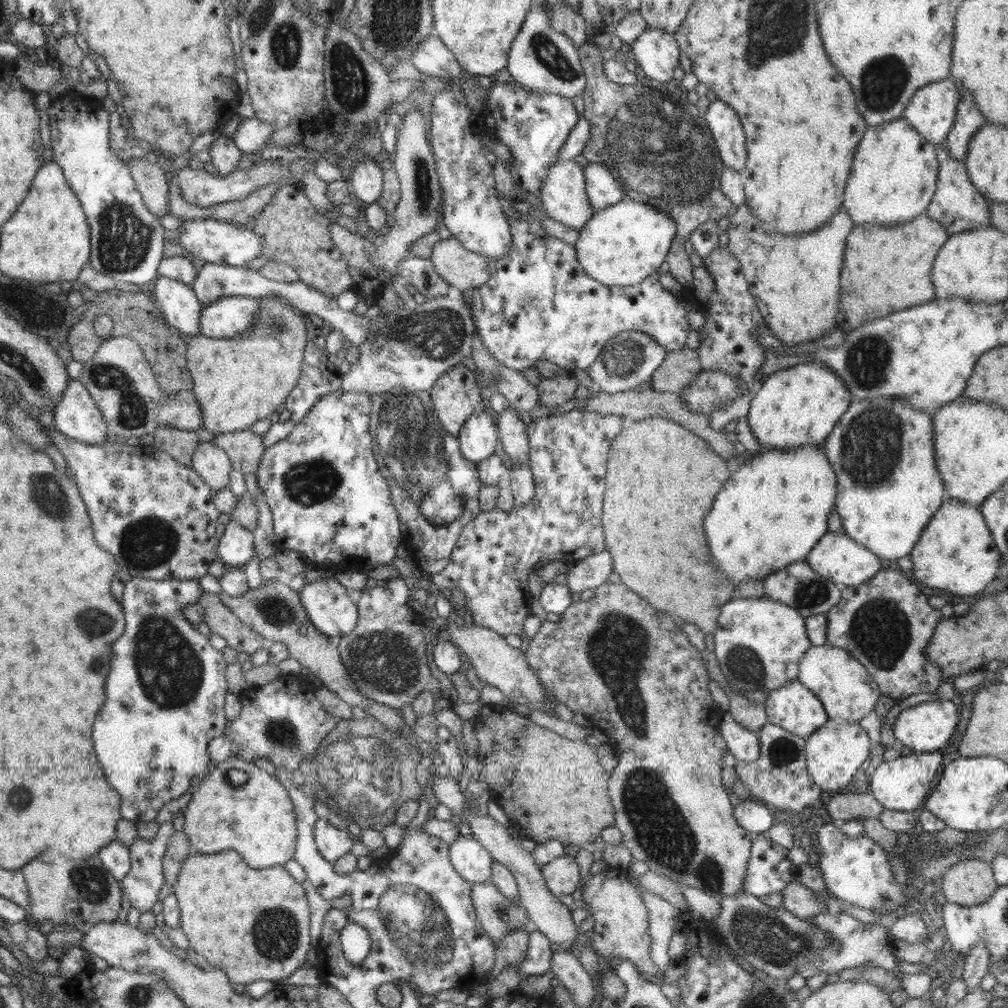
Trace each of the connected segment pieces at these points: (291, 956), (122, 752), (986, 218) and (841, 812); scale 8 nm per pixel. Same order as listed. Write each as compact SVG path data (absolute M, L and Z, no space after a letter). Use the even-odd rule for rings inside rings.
M228 849L214 854L195 852L187 856L180 869L173 893L180 908L180 926L188 936L194 952L202 954L208 964L228 974L232 984L250 984L256 980L274 983L290 978L296 970L307 965L306 954L310 944L310 909L305 891L292 875L282 867L254 870L244 864L240 854Z
M132 577L126 582L121 608L125 614L125 629L118 637L118 640L112 644L112 654L110 654L110 674L106 676L106 702L100 708L98 720L94 720L94 732L92 732L92 740L94 740L94 748L96 748L96 758L98 764L102 766L108 782L112 784L112 788L118 792L121 799L120 812L122 818L133 820L134 823L141 821L142 823L152 822L156 816L161 814L160 809L170 802L177 800L189 792L190 782L192 778L205 776L213 766L208 752L208 743L210 740L225 734L226 730L226 714L225 714L225 697L228 694L228 684L226 679L227 663L221 651L214 649L210 645L209 637L202 635L194 624L192 624L183 614L182 607L186 603L196 603L199 596L202 596L204 590L200 586L198 579L193 580L152 580L146 577Z
M947 142L936 145L936 152L939 160L938 183L926 215L945 226L948 235L974 230L981 226L991 226L988 201L970 183L964 160L956 160L949 154Z
M870 791L865 794L836 795L826 808L830 818L838 824L857 817L878 819L883 809Z

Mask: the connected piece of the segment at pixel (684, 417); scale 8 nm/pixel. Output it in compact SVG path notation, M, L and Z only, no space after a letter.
M641 388L635 389L635 391L622 391L614 394L596 390L596 393L589 399L580 400L579 406L590 412L597 412L602 415L614 414L616 416L628 417L632 421L642 420L649 416L665 416L668 420L677 422L690 432L702 437L707 442L708 447L725 461L732 459L733 455L736 455L735 447L726 439L725 432L715 431L709 424L710 418L705 414L693 413L678 393L658 392L654 389L642 390Z

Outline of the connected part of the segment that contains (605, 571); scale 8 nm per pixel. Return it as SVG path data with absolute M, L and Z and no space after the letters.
M605 549L600 554L593 554L570 563L566 584L571 592L586 596L606 583L612 571L613 560L611 554Z

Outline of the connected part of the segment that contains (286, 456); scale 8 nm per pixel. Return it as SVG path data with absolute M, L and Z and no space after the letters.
M341 388L325 394L292 432L265 448L260 460L257 486L272 511L275 545L278 550L301 553L310 566L326 564L330 570L354 569L364 573L384 564L392 565L396 548L406 543L400 519L390 498L386 479L380 474L373 455L370 434L370 393L350 393Z

